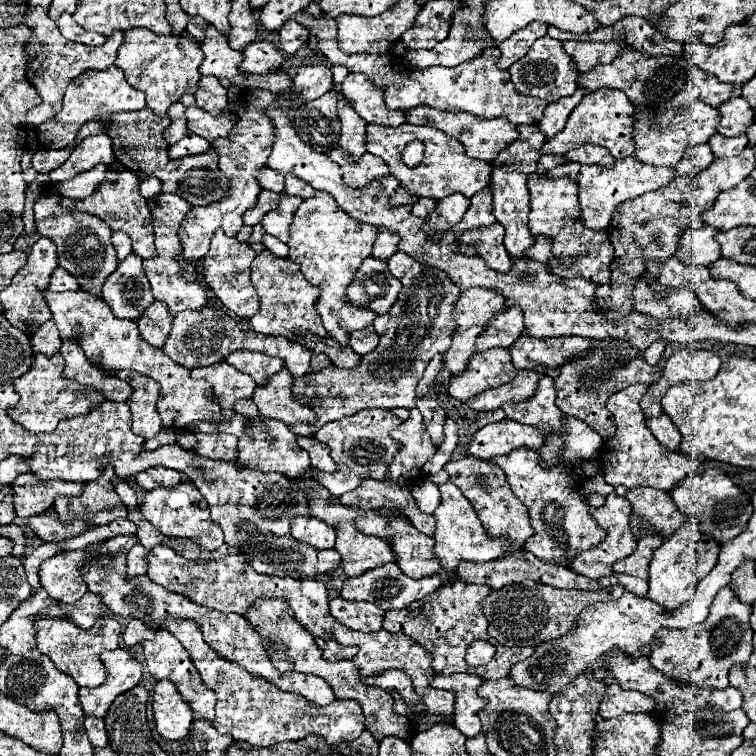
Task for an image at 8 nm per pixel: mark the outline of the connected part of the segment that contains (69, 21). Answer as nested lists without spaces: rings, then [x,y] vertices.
[[[63,12],[63,14],[57,18],[57,28],[59,28],[59,32],[61,32],[67,40],[73,40],[73,42],[79,42],[79,44],[99,46],[101,42],[105,42],[105,36],[81,28],[81,26],[73,20],[73,16],[67,14],[67,12]]]

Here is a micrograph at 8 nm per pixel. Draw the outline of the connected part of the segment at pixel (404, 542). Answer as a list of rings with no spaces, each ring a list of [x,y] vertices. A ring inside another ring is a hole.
[[[367,510],[365,514],[355,518],[355,524],[357,524],[357,530],[365,536],[381,536],[389,540],[391,550],[395,554],[395,562],[399,564],[401,572],[407,574],[409,578],[419,580],[437,572],[437,560],[433,560],[433,538],[425,536],[423,532],[417,532],[417,528],[413,528],[413,524],[405,516],[385,516],[381,512]]]

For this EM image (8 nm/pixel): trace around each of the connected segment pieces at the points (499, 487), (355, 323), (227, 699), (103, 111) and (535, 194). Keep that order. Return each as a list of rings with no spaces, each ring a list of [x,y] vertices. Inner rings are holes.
[[[469,456],[449,462],[445,466],[449,480],[461,488],[463,496],[471,502],[471,506],[475,508],[477,516],[481,518],[481,524],[485,528],[485,532],[491,538],[507,538],[513,544],[511,552],[517,552],[523,548],[525,540],[529,536],[533,536],[533,528],[529,522],[529,512],[525,508],[525,504],[511,492],[507,480],[505,480],[505,472],[495,464],[495,462],[483,462],[483,460],[473,460]]]
[[[315,192],[313,198],[303,200],[289,228],[287,258],[299,262],[303,276],[311,284],[321,288],[321,296],[315,308],[319,310],[329,336],[337,340],[341,346],[349,344],[349,332],[345,328],[365,328],[365,324],[373,324],[373,320],[377,318],[373,316],[373,312],[363,312],[361,308],[345,304],[345,288],[351,284],[361,260],[369,256],[375,238],[377,228],[353,220],[327,192]]]
[[[165,620],[165,628],[187,648],[205,688],[211,688],[215,692],[217,732],[231,734],[235,740],[249,742],[251,746],[273,746],[287,740],[303,740],[311,734],[321,736],[329,746],[337,746],[341,742],[359,738],[359,734],[365,730],[361,706],[353,704],[353,700],[335,700],[329,706],[309,704],[305,698],[289,692],[285,694],[279,688],[273,688],[273,684],[269,684],[267,680],[251,678],[243,668],[235,668],[237,664],[221,660],[221,656],[217,656],[203,642],[197,624],[189,624],[185,620]]]
[[[109,66],[105,72],[85,72],[79,78],[71,80],[63,98],[63,108],[59,114],[55,114],[55,118],[47,120],[45,124],[41,124],[35,130],[37,142],[41,144],[41,148],[65,148],[67,144],[71,144],[79,132],[79,128],[99,116],[99,118],[109,118],[113,112],[125,112],[125,110],[141,110],[145,108],[145,96],[143,92],[137,92],[135,88],[131,88],[123,76],[123,72],[117,66]]]
[[[537,168],[529,180],[527,188],[531,194],[531,214],[529,232],[533,236],[547,236],[553,242],[553,258],[547,262],[551,274],[561,278],[581,276],[597,286],[611,284],[609,264],[613,262],[613,246],[609,244],[605,230],[589,230],[581,222],[581,210],[577,202],[577,184],[571,178],[545,178],[547,170]],[[541,214],[545,220],[541,222]]]

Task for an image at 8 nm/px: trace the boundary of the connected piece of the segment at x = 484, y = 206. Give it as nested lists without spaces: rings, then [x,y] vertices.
[[[487,184],[485,190],[477,192],[471,198],[471,206],[469,212],[465,214],[465,220],[461,220],[461,224],[457,224],[452,231],[455,232],[455,236],[461,236],[461,232],[473,226],[490,226],[496,221],[491,212],[493,212],[493,192],[491,192],[491,184]]]

